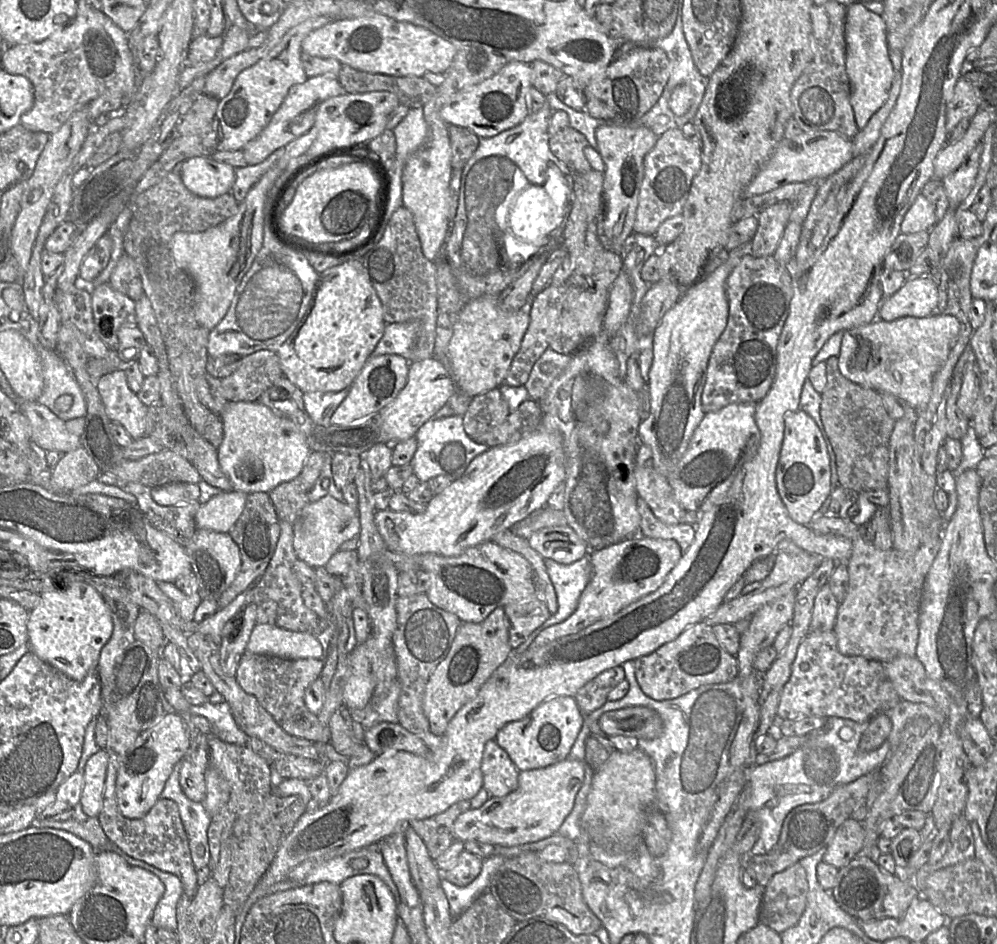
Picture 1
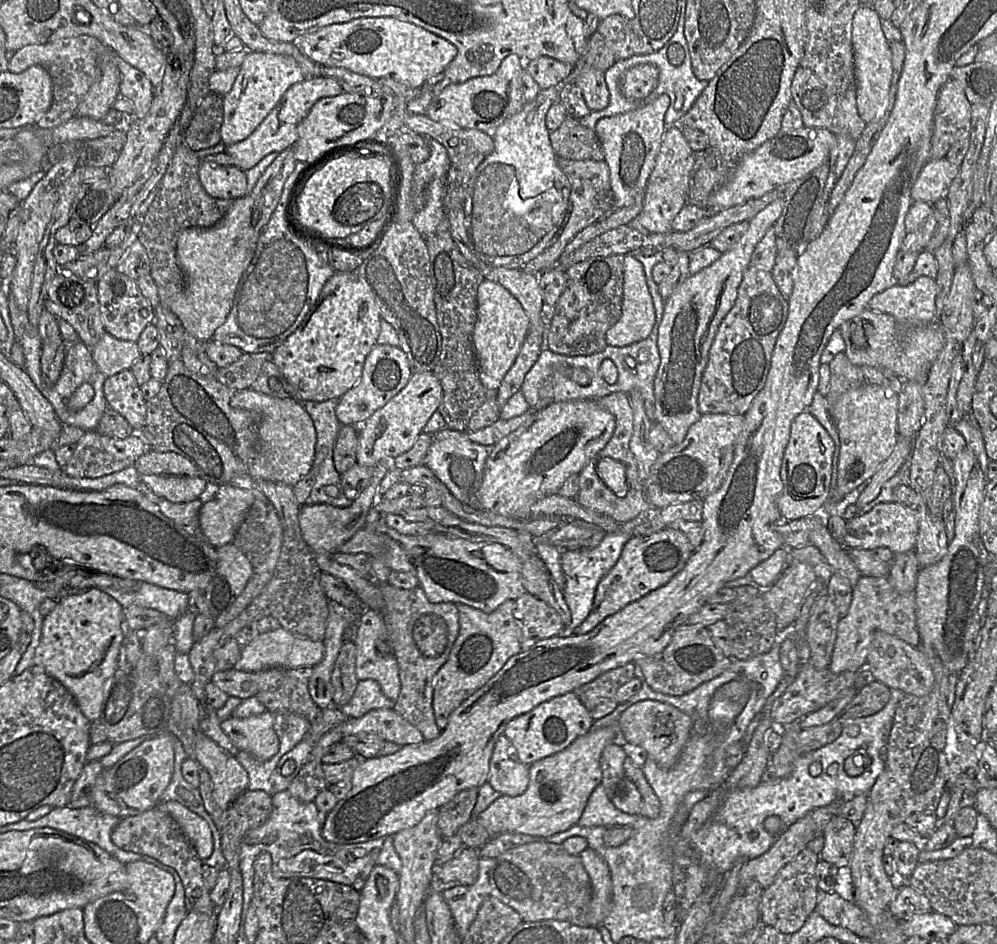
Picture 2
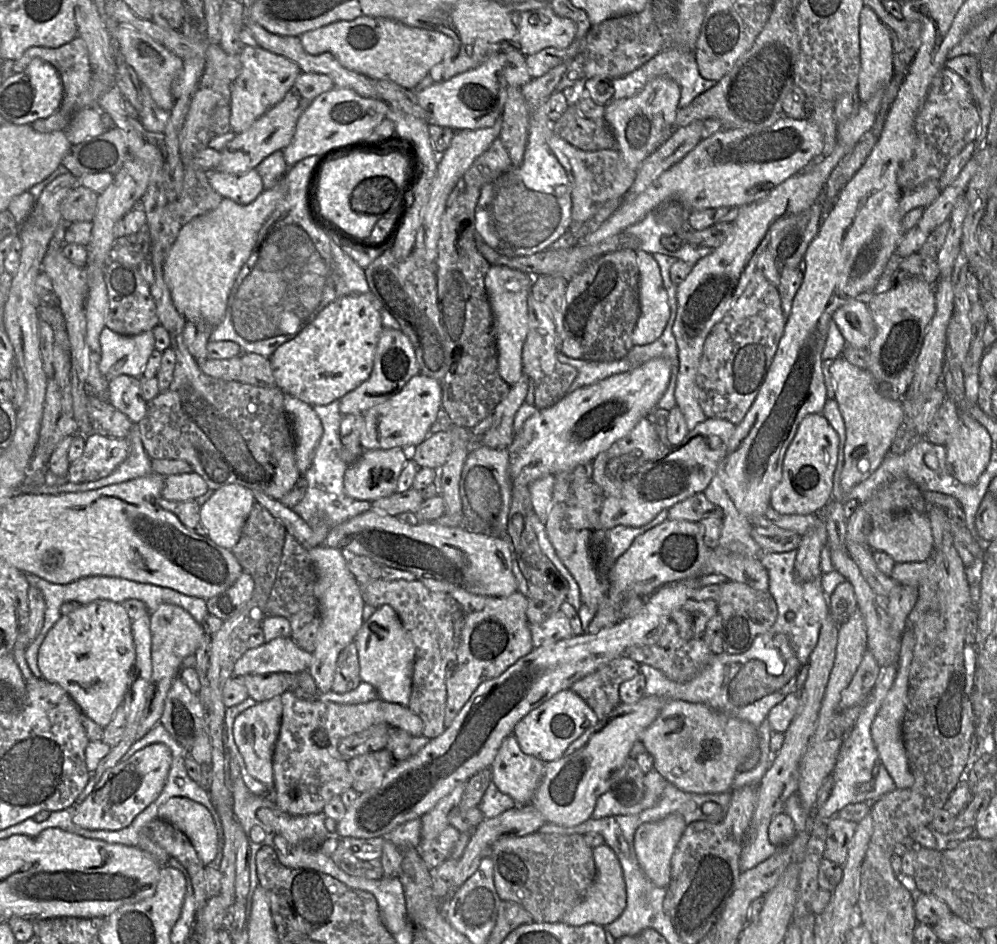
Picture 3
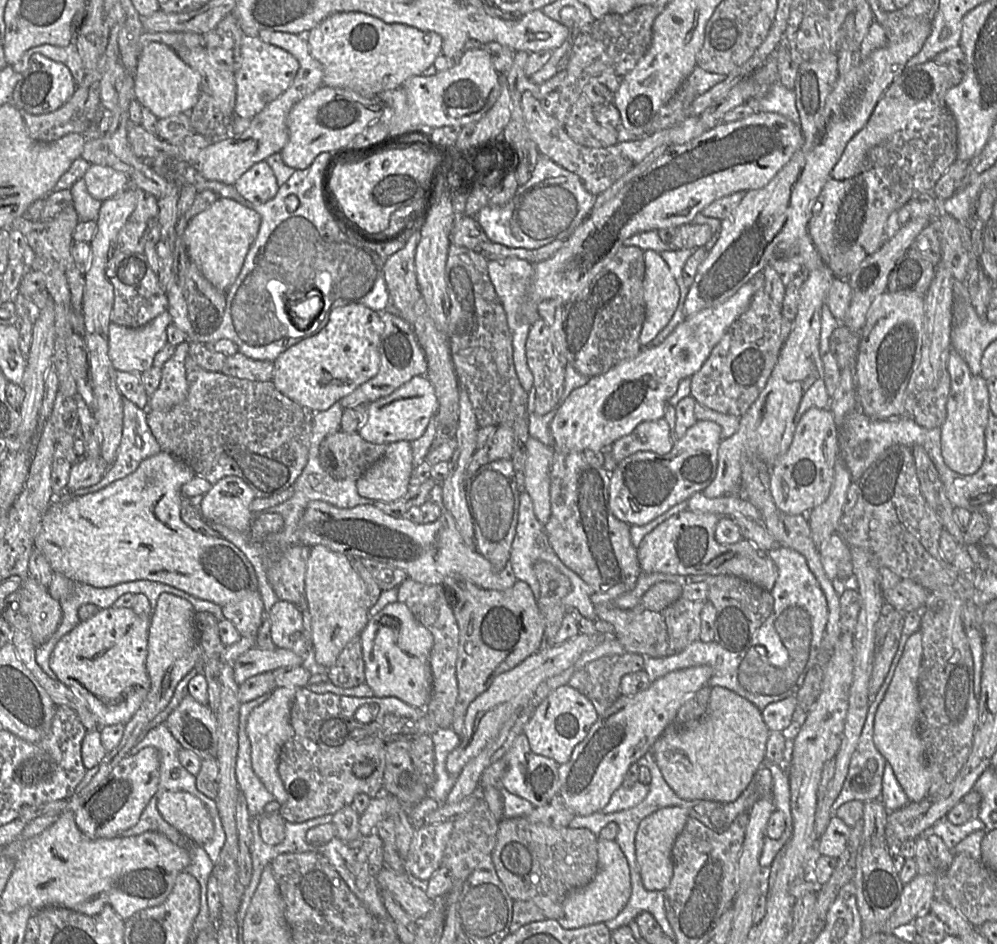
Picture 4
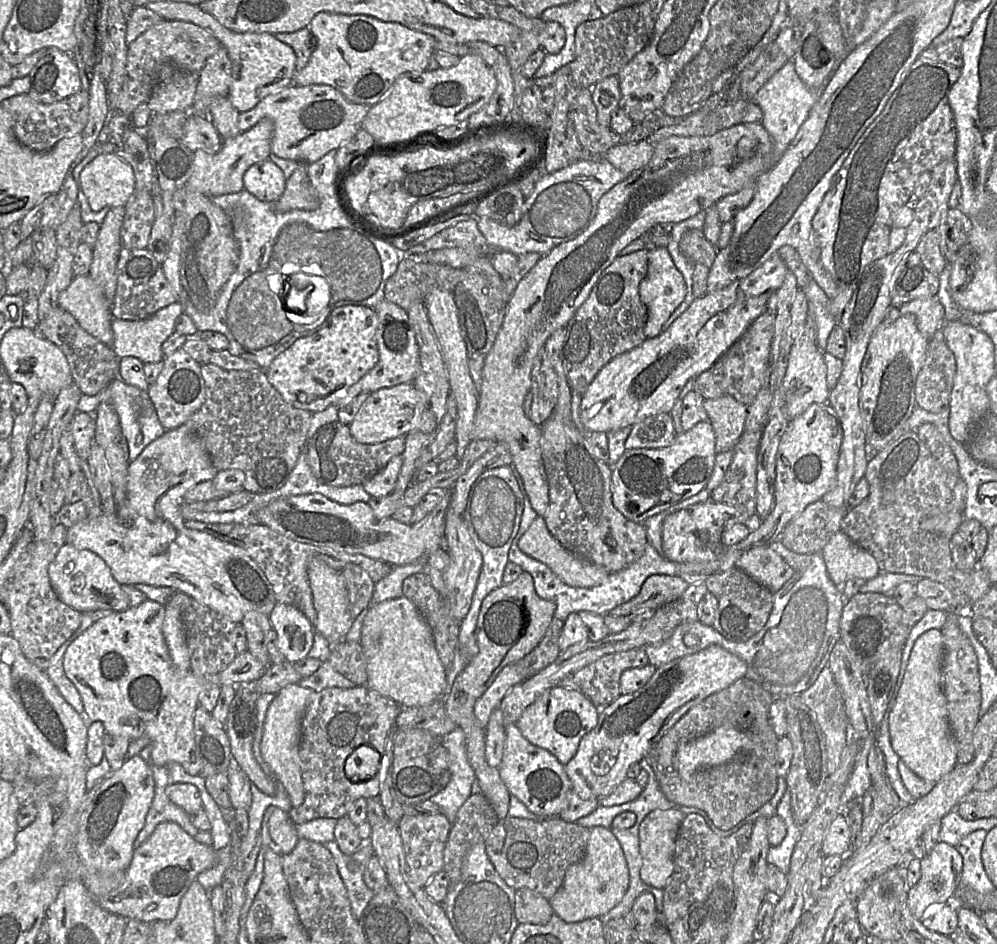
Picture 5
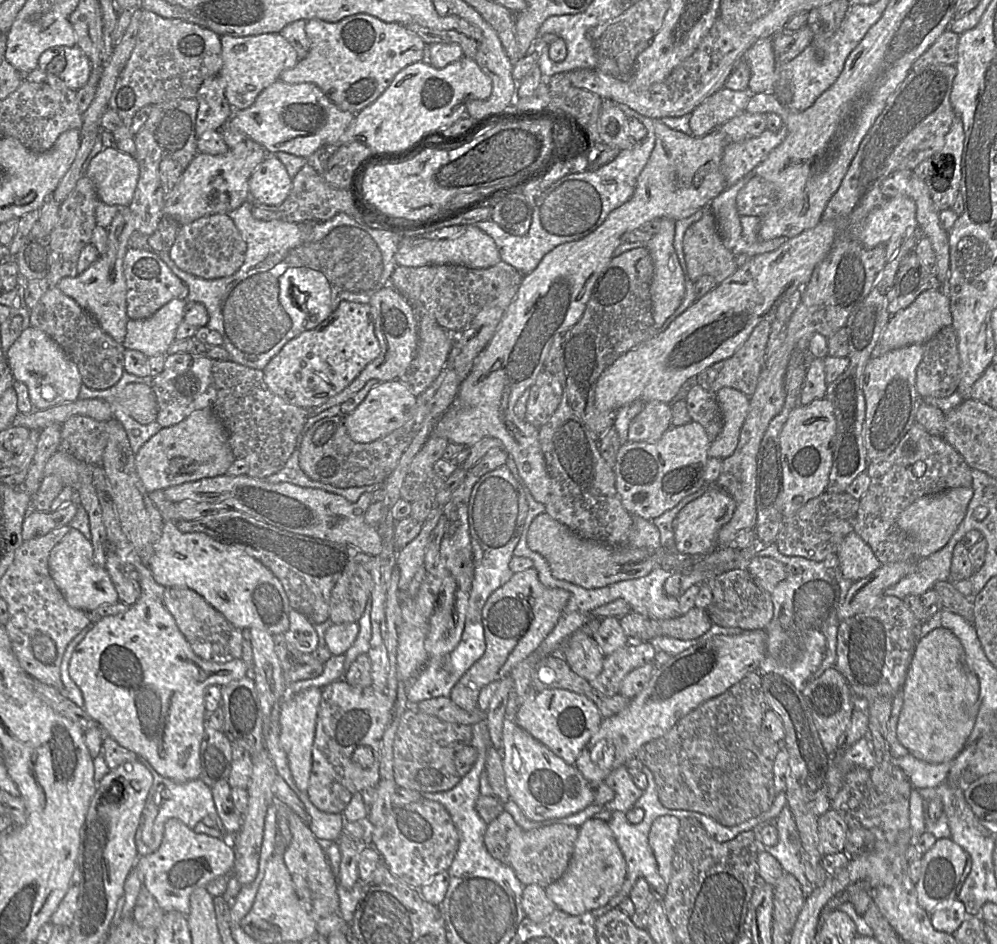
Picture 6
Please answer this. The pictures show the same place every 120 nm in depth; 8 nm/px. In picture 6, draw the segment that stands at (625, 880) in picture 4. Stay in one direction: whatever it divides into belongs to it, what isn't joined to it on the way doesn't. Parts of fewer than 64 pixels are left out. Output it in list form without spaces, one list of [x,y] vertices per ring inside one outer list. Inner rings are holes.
[[[592,817],[580,827],[569,865],[564,874],[554,883],[546,887],[545,891],[558,909],[577,916],[605,906],[621,889],[627,873],[627,864],[617,845],[614,835],[607,822]]]

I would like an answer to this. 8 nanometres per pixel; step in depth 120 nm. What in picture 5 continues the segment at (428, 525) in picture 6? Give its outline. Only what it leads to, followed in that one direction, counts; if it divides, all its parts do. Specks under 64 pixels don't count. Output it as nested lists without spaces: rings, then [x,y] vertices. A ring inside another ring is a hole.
[[[426,559],[410,564],[394,566],[391,572],[375,584],[373,597],[369,608],[389,599],[397,599],[403,596],[403,582],[413,574],[423,572],[426,569]]]

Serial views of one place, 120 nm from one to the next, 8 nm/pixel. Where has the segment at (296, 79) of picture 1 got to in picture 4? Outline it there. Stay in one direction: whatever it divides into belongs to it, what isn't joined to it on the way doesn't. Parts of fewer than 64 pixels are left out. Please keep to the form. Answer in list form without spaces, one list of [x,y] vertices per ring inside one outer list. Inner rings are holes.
[[[245,34],[241,41],[240,66],[235,72],[234,116],[246,119],[255,117],[290,87],[298,68],[297,59],[288,51],[264,42],[256,35]]]

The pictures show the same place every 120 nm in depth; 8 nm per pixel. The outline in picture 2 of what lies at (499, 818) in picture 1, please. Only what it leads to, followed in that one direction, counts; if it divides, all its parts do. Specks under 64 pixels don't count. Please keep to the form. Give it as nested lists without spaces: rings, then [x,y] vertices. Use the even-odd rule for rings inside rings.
[[[617,723],[599,729],[591,727],[590,731],[576,738],[562,751],[532,764],[529,768],[529,784],[523,794],[516,797],[500,796],[485,811],[475,815],[475,820],[488,831],[490,837],[504,833],[548,837],[568,830],[578,823],[591,793],[600,785],[602,780],[601,754],[604,748],[613,742],[617,745],[627,743],[620,737],[620,728]]]

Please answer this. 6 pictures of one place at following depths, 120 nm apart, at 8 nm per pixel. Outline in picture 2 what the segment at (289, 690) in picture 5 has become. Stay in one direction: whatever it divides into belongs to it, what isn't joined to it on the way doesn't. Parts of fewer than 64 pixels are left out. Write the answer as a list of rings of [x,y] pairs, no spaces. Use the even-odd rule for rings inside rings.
[[[270,711],[247,718],[229,717],[221,721],[221,729],[239,751],[245,751],[264,762],[279,750],[279,738],[274,729],[276,715]]]

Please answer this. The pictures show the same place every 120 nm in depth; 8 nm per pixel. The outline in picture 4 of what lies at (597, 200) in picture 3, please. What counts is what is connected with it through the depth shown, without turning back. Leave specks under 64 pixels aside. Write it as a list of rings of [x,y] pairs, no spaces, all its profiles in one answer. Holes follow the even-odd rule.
[[[531,92],[523,93],[521,107],[526,127],[539,153],[576,174],[585,189],[592,195],[602,194],[634,166],[629,159],[621,154],[616,145],[606,148],[590,148],[573,141],[565,131],[564,126],[554,116],[545,112],[541,101],[536,99]]]

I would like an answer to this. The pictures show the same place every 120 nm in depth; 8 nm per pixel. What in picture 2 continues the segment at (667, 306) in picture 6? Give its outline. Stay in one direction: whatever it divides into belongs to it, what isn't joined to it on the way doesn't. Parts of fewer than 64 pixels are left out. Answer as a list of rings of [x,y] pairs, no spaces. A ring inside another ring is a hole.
[[[625,255],[623,274],[621,317],[606,333],[606,342],[610,346],[627,346],[646,339],[650,335],[656,320],[652,296],[647,285],[643,264],[634,256]]]

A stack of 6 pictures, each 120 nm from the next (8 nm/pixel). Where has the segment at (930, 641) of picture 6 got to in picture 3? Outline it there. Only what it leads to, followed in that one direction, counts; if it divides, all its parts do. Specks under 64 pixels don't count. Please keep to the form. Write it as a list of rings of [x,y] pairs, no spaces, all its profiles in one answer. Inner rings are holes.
[[[906,631],[901,637],[901,650],[898,659],[898,670],[892,687],[890,688],[882,706],[873,721],[871,727],[871,736],[874,745],[879,753],[880,760],[885,766],[889,775],[892,777],[896,788],[907,789],[913,786],[915,778],[910,771],[906,750],[902,738],[902,723],[908,701],[908,675],[911,661],[913,658],[913,649],[915,638],[913,631]]]

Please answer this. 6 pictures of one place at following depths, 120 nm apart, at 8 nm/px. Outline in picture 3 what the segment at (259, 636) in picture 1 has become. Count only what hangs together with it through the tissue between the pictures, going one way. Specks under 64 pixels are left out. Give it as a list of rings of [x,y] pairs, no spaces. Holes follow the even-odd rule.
[[[279,637],[263,645],[247,649],[246,652],[235,662],[233,676],[244,676],[249,674],[269,673],[300,673],[309,668],[313,655],[301,649],[291,637]]]

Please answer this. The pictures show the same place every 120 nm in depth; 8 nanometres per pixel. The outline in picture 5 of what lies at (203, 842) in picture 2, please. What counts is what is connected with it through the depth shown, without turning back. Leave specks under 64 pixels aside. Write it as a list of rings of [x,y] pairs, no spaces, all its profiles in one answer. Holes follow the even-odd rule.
[[[174,784],[166,789],[166,795],[189,814],[198,831],[210,831],[211,825],[204,812],[197,787],[192,784]]]

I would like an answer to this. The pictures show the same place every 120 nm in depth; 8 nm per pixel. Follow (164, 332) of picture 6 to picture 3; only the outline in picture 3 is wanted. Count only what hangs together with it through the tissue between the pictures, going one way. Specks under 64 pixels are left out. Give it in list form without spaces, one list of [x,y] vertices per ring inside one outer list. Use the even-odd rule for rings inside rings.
[[[104,326],[99,341],[101,346],[99,369],[107,380],[120,374],[140,377],[155,349],[152,330],[129,336],[118,334]]]

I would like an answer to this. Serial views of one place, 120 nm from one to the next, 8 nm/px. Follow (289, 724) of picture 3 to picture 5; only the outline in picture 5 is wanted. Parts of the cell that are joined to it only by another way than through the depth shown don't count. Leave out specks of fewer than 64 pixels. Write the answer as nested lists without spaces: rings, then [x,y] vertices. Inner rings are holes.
[[[366,685],[353,688],[326,688],[311,695],[301,723],[299,746],[305,796],[300,806],[288,811],[295,825],[317,818],[339,819],[348,814],[357,799],[379,797],[385,772],[384,759],[388,754],[387,738],[402,709],[396,701]],[[361,745],[375,748],[383,757],[383,764],[372,779],[352,782],[345,774],[345,762]]]

